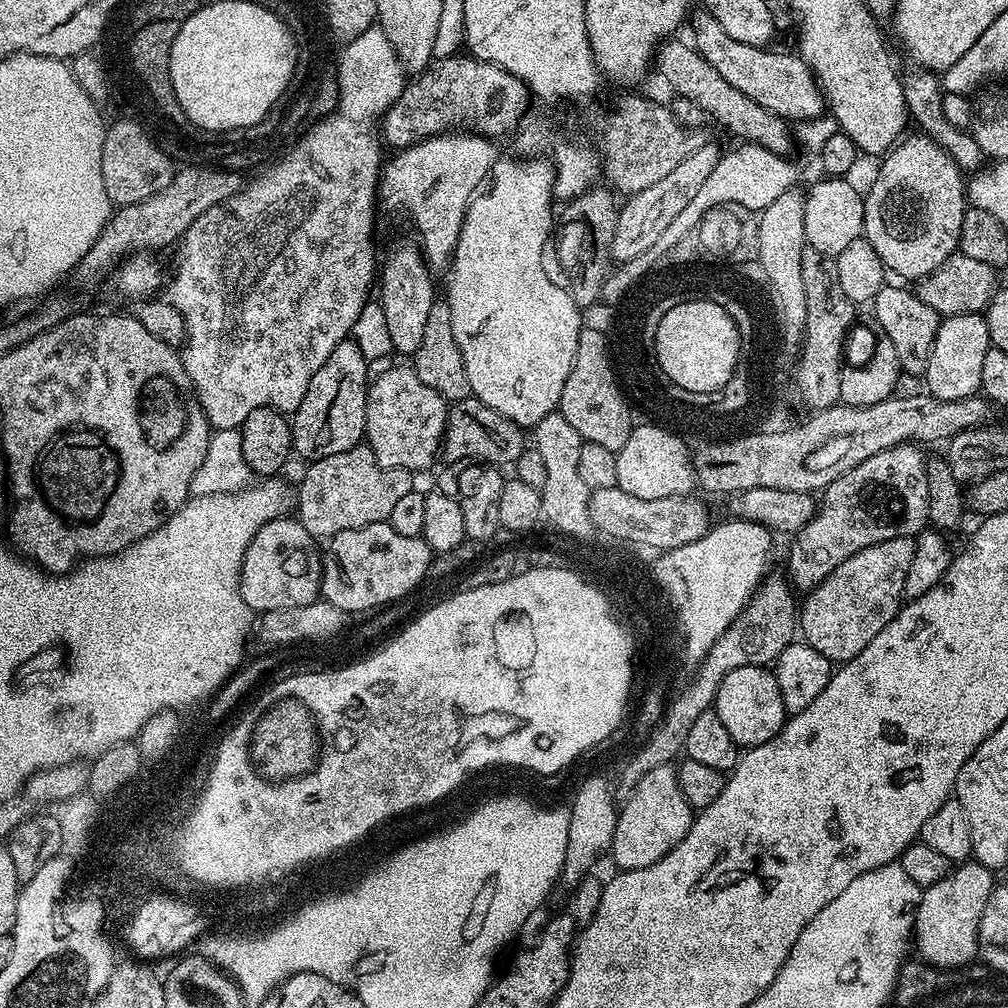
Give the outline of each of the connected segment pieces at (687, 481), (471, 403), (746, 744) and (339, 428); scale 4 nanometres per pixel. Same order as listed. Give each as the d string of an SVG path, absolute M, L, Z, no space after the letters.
M637 423L632 429L626 446L616 453L618 482L616 487L634 494L634 498L670 498L686 496L694 488L694 469L683 439L675 431L659 423Z
M469 398L457 400L449 407L442 445L442 456L447 463L481 460L479 463L484 466L512 466L523 454L525 447L525 429L510 418L498 414L498 410L486 406L486 402Z
M738 666L738 670L730 670L716 691L714 711L741 749L757 748L770 742L770 738L783 728L786 719L775 671L764 666Z
M352 338L338 342L330 358L318 366L318 374L310 378L310 386L306 386L306 398L298 406L296 412L291 413L292 447L295 455L301 456L304 462L330 458L330 454L342 454L342 450L350 450L357 447L365 439L364 419L366 418L366 402L370 377L368 375L368 361L362 354L362 350Z

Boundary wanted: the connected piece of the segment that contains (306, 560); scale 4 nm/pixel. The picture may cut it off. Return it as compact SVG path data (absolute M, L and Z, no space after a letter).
M291 515L279 516L277 520L266 522L254 534L250 546L244 555L240 567L240 593L253 613L269 612L270 610L286 610L286 606L306 606L321 595L320 574L322 571L322 552L318 547L317 537L311 536L299 519Z

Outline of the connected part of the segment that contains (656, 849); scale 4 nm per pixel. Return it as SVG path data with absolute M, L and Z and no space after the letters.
M672 764L654 766L648 774L642 774L642 782L638 782L638 786L634 786L632 793L623 801L616 817L610 853L610 860L617 864L617 869L638 870L642 866L650 866L670 854L670 850L686 838L694 810L686 802L676 774L677 769Z

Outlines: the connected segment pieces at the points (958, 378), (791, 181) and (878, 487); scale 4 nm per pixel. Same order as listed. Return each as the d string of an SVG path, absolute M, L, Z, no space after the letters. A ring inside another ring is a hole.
M979 312L946 316L941 319L938 334L926 366L922 383L934 398L939 400L964 400L980 392L982 382L982 361L992 347L990 330Z
M747 142L736 147L740 148L734 149L733 152L725 151L721 155L718 166L714 166L714 171L707 176L706 182L702 182L698 194L675 216L674 222L666 226L666 231L658 237L658 242L654 242L650 250L638 254L638 258L623 261L617 267L616 276L613 276L612 280L604 281L600 291L602 300L616 301L618 291L624 289L633 277L657 267L657 260L695 227L711 208L719 204L736 203L738 206L744 206L750 212L759 214L766 206L770 206L770 202L774 202L774 198L786 194L786 190L790 190L797 183L796 168L791 164L788 156L779 156L762 146Z
M909 442L890 450L882 450L874 454L874 458L866 458L866 462L858 462L858 466L843 472L822 490L816 513L810 518L810 522L806 522L806 526L802 526L800 532L791 537L786 576L793 589L800 591L801 588L801 593L807 594L817 588L831 572L838 570L838 566L842 566L846 558L858 554L858 550L866 550L890 538L915 538L925 531L929 523L926 456L916 448L919 447Z

